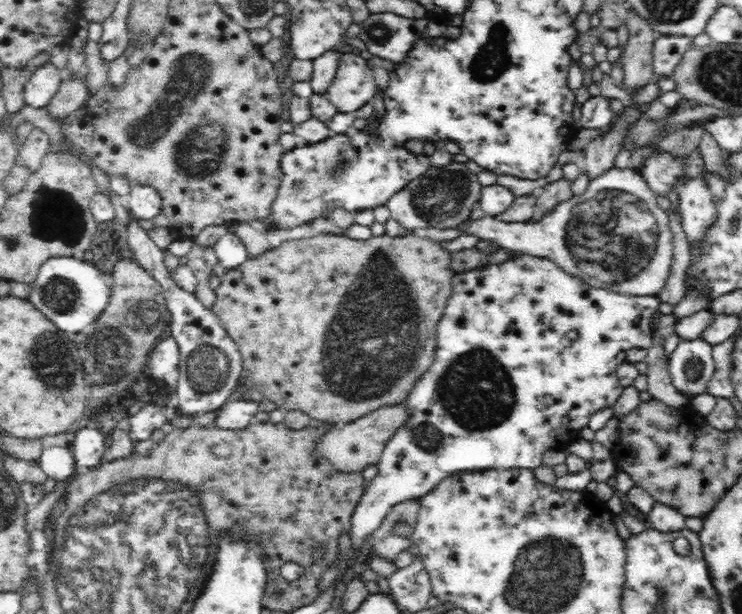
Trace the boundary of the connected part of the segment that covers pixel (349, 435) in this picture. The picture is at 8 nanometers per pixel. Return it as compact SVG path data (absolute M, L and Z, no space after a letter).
M409 395L396 404L382 404L380 408L355 418L340 430L333 431L321 443L321 452L330 457L332 463L340 471L354 472L364 470L368 464L377 464L386 443L397 434L397 431L409 419L410 406L407 398Z

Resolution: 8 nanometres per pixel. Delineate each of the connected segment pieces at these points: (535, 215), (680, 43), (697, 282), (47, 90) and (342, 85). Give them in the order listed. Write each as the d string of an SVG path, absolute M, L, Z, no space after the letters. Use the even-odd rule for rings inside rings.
M562 179L553 181L542 188L541 192L536 196L536 204L534 204L532 216L527 222L538 224L556 206L560 206L562 202L572 199L573 196L569 184L570 181Z
M661 34L653 42L653 67L656 75L670 75L694 37L682 34Z
M690 276L686 282L684 297L674 306L676 318L690 316L702 310L710 309L712 302L712 287L710 279L704 281L700 277Z
M50 61L43 62L24 84L22 98L25 104L34 108L43 108L59 89L61 82L61 68Z
M354 53L344 54L326 90L337 112L352 112L376 94L376 78L368 59Z

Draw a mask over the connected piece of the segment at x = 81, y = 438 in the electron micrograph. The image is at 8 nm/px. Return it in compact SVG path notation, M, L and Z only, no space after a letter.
M93 424L78 430L75 434L76 438L71 442L70 448L76 467L78 469L95 467L100 462L103 452L107 450L103 432L96 429Z

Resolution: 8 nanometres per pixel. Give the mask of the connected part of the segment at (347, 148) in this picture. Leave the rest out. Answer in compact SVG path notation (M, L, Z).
M351 131L343 134L331 134L324 140L300 141L294 148L284 150L279 156L280 176L277 180L277 193L269 206L266 216L265 232L283 232L286 239L293 237L297 229L308 226L320 218L326 217L332 210L343 212L362 212L373 210L378 206L388 204L388 200L397 192L408 186L409 182L424 174L431 168L429 157L425 154L416 155L405 147L389 148L381 146L363 131Z

